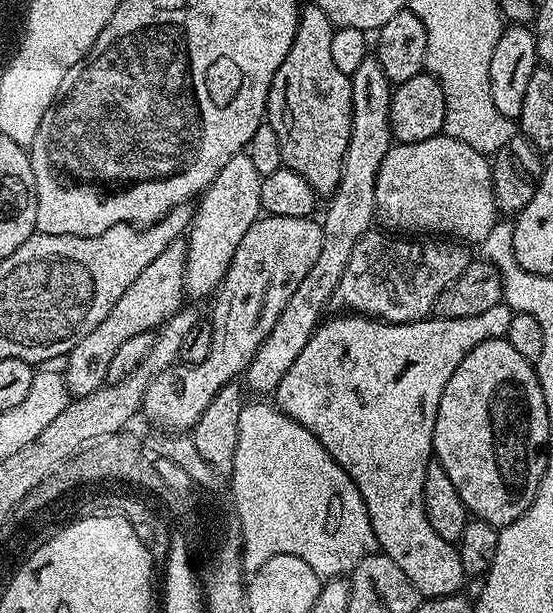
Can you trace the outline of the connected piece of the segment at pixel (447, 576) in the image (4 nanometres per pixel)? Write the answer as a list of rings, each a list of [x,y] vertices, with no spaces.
[[[498,305],[487,309],[487,313],[479,313],[475,317],[459,317],[458,319],[426,317],[417,319],[413,323],[386,323],[379,319],[371,319],[368,315],[337,313],[334,319],[326,318],[313,332],[313,336],[310,337],[303,349],[303,353],[299,353],[299,357],[295,357],[295,365],[291,365],[291,369],[287,369],[283,381],[279,381],[275,392],[276,406],[281,408],[282,413],[290,415],[296,423],[307,428],[323,445],[323,449],[327,449],[327,453],[331,453],[331,457],[337,464],[353,478],[363,501],[367,505],[367,513],[371,517],[371,529],[377,538],[378,548],[403,569],[403,573],[425,597],[458,594],[467,579],[456,546],[443,541],[443,537],[439,537],[439,533],[435,533],[435,529],[431,529],[431,521],[427,521],[427,513],[423,505],[423,473],[434,458],[433,434],[435,433],[435,417],[439,413],[439,401],[443,397],[443,389],[447,389],[447,381],[451,381],[451,373],[455,373],[455,369],[459,369],[459,361],[463,361],[463,357],[467,357],[467,353],[483,341],[504,339],[507,329],[511,325],[513,314],[515,312],[511,308]]]

